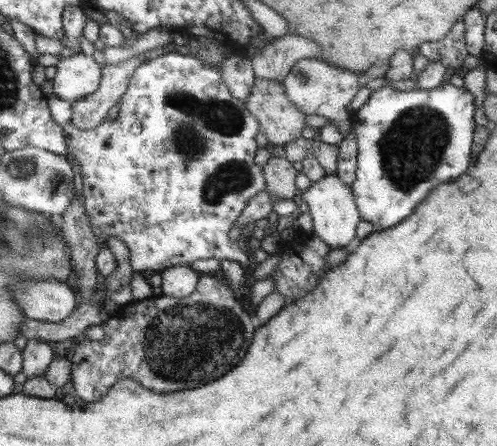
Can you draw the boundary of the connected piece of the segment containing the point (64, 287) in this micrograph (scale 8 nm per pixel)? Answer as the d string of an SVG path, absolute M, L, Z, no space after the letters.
M56 279L20 281L15 284L13 297L26 316L44 322L62 322L78 309L74 288Z

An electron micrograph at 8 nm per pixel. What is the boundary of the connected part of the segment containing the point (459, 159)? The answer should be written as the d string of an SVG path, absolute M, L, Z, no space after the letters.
M380 83L374 85L374 89L368 101L363 104L359 110L352 113L351 128L357 134L358 139L358 159L357 159L357 171L355 174L352 188L355 190L356 200L360 209L363 220L371 222L377 229L392 228L395 224L402 223L404 219L412 214L415 207L418 207L420 202L427 198L428 191L434 188L438 188L441 184L446 182L454 182L460 174L464 174L468 170L468 166L471 168L472 156L474 156L472 146L472 136L475 136L474 132L474 95L466 91L465 87L456 88L450 83L442 84L438 88L433 90L415 89L408 92L400 92L400 90L394 90L394 88L388 85L381 85Z

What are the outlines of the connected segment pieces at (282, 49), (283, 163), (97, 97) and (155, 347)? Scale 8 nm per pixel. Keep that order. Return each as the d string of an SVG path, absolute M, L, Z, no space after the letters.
M287 34L275 38L260 50L258 56L250 54L255 76L272 82L283 82L296 62L303 59L320 59L320 48L302 36Z
M279 151L264 166L264 178L267 180L268 192L284 200L292 200L296 196L296 170L292 162Z
M144 57L130 58L120 66L107 65L103 70L103 85L99 92L73 103L73 123L81 129L93 129L109 123L108 114L118 103L122 104L135 70L144 63Z
M201 274L196 290L187 297L174 300L169 296L152 296L144 301L133 301L128 306L114 307L113 317L101 326L105 338L101 341L82 341L74 354L73 382L77 394L87 402L102 400L121 380L134 379L154 392L176 392L198 388L220 378L238 366L255 336L255 325L250 314L236 300L236 296L214 278Z

